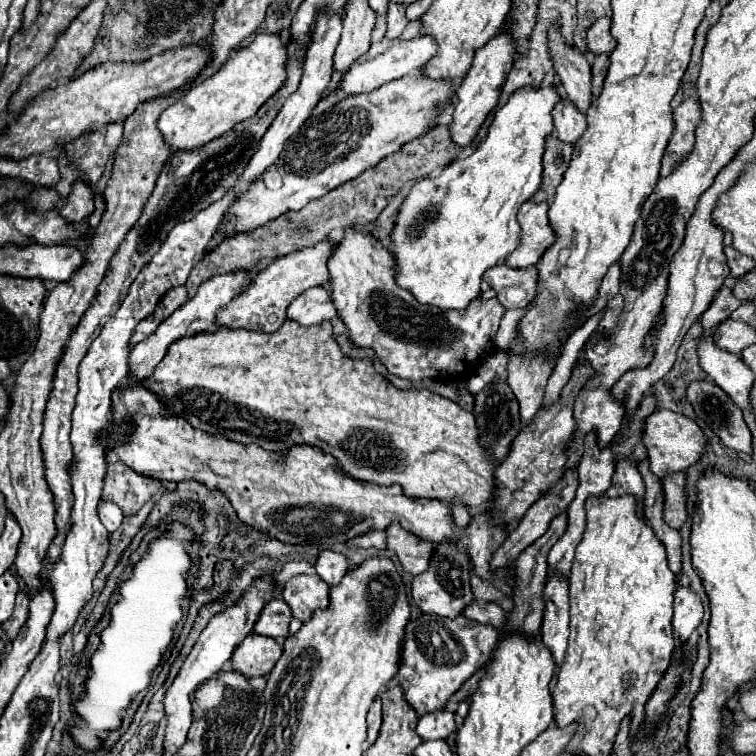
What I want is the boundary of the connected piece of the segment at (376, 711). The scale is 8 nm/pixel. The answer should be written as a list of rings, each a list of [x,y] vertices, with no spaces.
[[[377,696],[377,700],[373,702],[373,708],[369,708],[369,716],[367,716],[367,742],[373,744],[377,740],[381,728],[381,696]]]

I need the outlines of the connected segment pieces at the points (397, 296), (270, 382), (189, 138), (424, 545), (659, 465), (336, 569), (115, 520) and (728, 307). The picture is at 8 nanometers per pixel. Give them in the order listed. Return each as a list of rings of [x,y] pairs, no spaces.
[[[347,228],[341,242],[335,244],[333,256],[327,260],[329,268],[329,284],[331,284],[331,296],[333,304],[337,308],[337,314],[341,316],[343,324],[349,330],[349,338],[353,334],[355,346],[373,348],[379,356],[379,360],[385,364],[389,374],[395,374],[405,380],[423,380],[423,378],[445,378],[445,376],[467,376],[469,370],[473,370],[477,364],[481,364],[487,356],[493,354],[495,346],[495,332],[499,328],[501,316],[505,308],[493,298],[493,300],[475,300],[467,310],[455,312],[447,310],[441,312],[439,308],[421,306],[415,296],[395,284],[393,272],[395,262],[393,256],[383,244],[379,244],[377,238],[373,238],[367,232],[359,232],[355,228]]]
[[[285,320],[283,326],[271,334],[219,328],[217,332],[201,332],[197,336],[181,338],[169,346],[165,358],[157,364],[153,378],[143,380],[141,384],[145,388],[149,388],[151,392],[155,392],[159,398],[163,398],[163,402],[167,404],[171,414],[185,418],[193,428],[199,428],[207,434],[221,434],[221,436],[225,436],[233,442],[239,442],[239,444],[257,444],[259,448],[265,448],[269,452],[279,452],[281,456],[285,456],[289,452],[289,448],[303,446],[303,444],[323,448],[325,454],[331,454],[339,462],[339,468],[343,472],[347,472],[349,476],[353,476],[357,480],[365,480],[365,482],[373,482],[373,484],[381,484],[381,486],[399,484],[403,488],[405,496],[411,496],[411,498],[463,500],[463,504],[469,506],[471,514],[483,512],[483,508],[491,502],[489,496],[493,494],[493,470],[497,468],[499,462],[489,460],[489,454],[477,444],[477,428],[475,428],[473,412],[469,412],[463,406],[459,406],[457,402],[443,398],[443,396],[429,392],[429,390],[415,390],[415,388],[399,390],[399,388],[395,388],[385,376],[375,372],[371,358],[349,358],[341,352],[339,344],[333,338],[331,322],[315,324],[315,326],[301,326],[293,320]]]
[[[261,32],[245,48],[239,48],[209,80],[189,88],[173,106],[159,118],[159,130],[173,152],[195,150],[213,138],[223,136],[237,122],[253,118],[257,110],[285,84],[287,80],[287,44],[279,34]]]
[[[389,524],[387,532],[387,548],[393,550],[405,572],[417,576],[429,568],[429,556],[433,552],[433,544],[417,538],[415,534],[403,530],[399,524]]]
[[[659,408],[653,414],[649,414],[645,420],[643,446],[647,450],[651,472],[657,478],[663,478],[667,472],[687,470],[691,464],[695,464],[705,450],[705,436],[703,436],[703,430],[691,418]]]
[[[323,550],[319,554],[319,558],[317,558],[315,570],[329,586],[337,586],[341,582],[341,578],[349,572],[349,562],[347,562],[347,558],[343,554]]]
[[[101,502],[101,504],[97,506],[97,516],[99,516],[101,524],[103,524],[111,534],[113,534],[113,532],[121,526],[121,522],[123,522],[121,508],[117,508],[117,504],[113,504],[113,502]]]
[[[723,286],[723,288],[715,294],[715,298],[713,298],[713,302],[711,302],[711,308],[703,314],[701,324],[703,324],[705,332],[709,332],[711,328],[715,328],[715,326],[719,326],[723,320],[727,320],[727,318],[731,316],[731,312],[733,312],[739,304],[741,304],[741,302],[733,296],[731,288],[729,288],[729,286]]]

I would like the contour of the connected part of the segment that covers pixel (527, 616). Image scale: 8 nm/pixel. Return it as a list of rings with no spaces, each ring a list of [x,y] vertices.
[[[561,514],[557,516],[549,530],[541,536],[541,540],[535,540],[525,552],[521,552],[521,556],[515,560],[515,586],[513,586],[513,600],[515,600],[515,608],[507,620],[507,624],[503,626],[503,632],[525,632],[529,636],[535,636],[541,632],[541,620],[543,620],[543,610],[545,610],[545,602],[541,600],[541,590],[545,588],[545,578],[547,578],[547,554],[553,548],[553,544],[563,536],[567,528],[567,516]]]

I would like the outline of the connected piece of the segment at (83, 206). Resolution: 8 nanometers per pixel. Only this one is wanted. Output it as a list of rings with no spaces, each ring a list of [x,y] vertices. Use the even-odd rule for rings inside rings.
[[[77,180],[73,192],[67,196],[65,206],[59,210],[59,216],[65,218],[69,224],[77,224],[83,222],[87,216],[91,216],[93,210],[95,210],[95,200],[91,188],[83,180]]]

